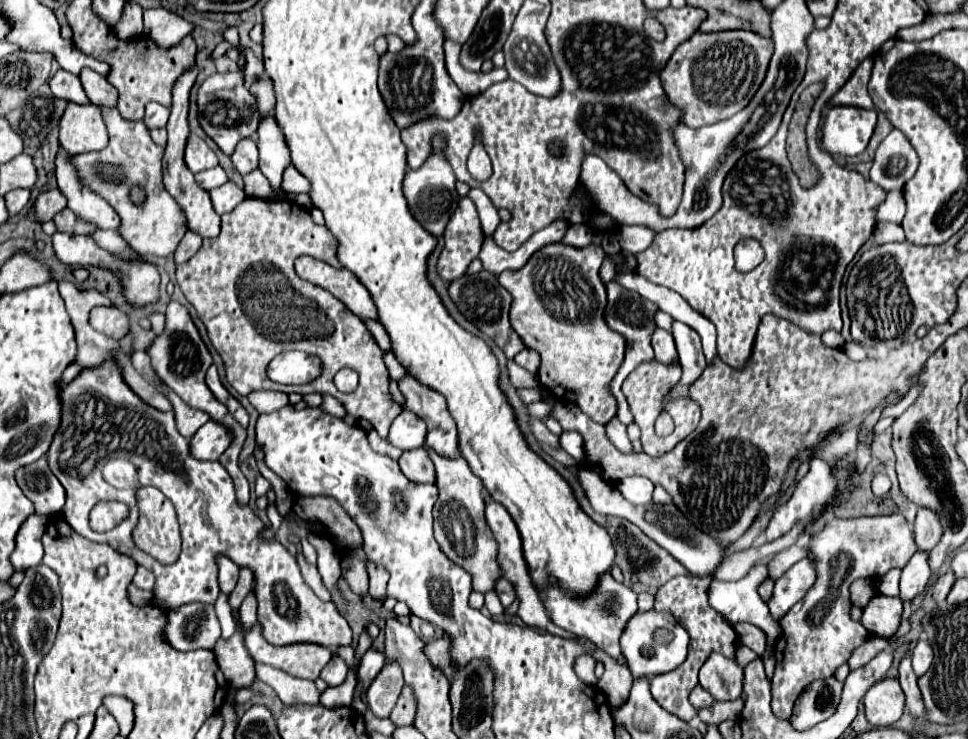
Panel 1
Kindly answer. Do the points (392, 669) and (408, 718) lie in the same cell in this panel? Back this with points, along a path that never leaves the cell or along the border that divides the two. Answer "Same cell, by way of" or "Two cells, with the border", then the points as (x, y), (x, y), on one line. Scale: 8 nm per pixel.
Two cells, with the border (389, 718), (405, 686)

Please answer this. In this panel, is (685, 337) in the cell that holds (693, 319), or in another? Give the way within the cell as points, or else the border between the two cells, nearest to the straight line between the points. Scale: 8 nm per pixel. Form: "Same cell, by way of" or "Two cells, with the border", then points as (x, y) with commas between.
Two cells, with the border (674, 320), (685, 323), (688, 327), (694, 329), (699, 334), (699, 336), (701, 337), (704, 362), (706, 363), (706, 365)

